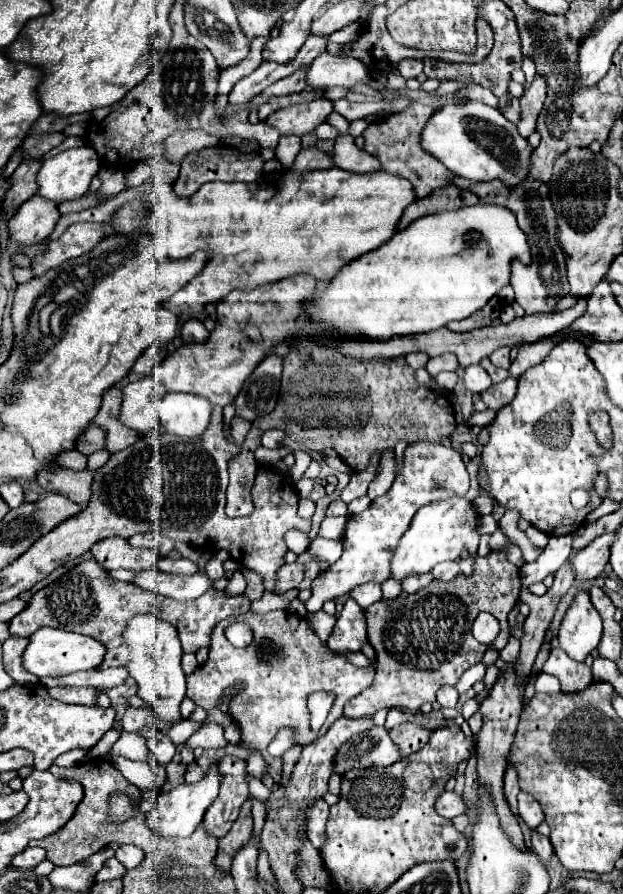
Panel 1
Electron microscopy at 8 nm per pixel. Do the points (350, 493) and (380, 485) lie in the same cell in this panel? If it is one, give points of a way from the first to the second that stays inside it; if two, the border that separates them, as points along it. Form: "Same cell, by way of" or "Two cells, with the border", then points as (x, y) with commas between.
Two cells, with the border (367, 495), (369, 484), (371, 484), (371, 482), (375, 479), (375, 474), (377, 473), (377, 466), (379, 466), (381, 456)

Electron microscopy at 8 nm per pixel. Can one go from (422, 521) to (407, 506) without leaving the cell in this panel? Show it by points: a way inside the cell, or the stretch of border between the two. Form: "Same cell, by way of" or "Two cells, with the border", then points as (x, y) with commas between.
Two cells, with the border (390, 565), (397, 549), (398, 541), (409, 529), (413, 516), (419, 511), (421, 506), (439, 500), (446, 500), (451, 498), (451, 496), (465, 495)

